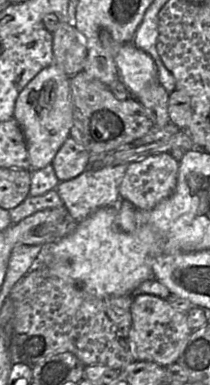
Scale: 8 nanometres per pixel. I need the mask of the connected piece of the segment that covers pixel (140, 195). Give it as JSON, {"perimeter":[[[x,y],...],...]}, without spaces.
{"perimeter":[[[170,153],[129,163],[119,187],[120,201],[131,202],[140,210],[153,209],[174,192],[179,164]]]}

